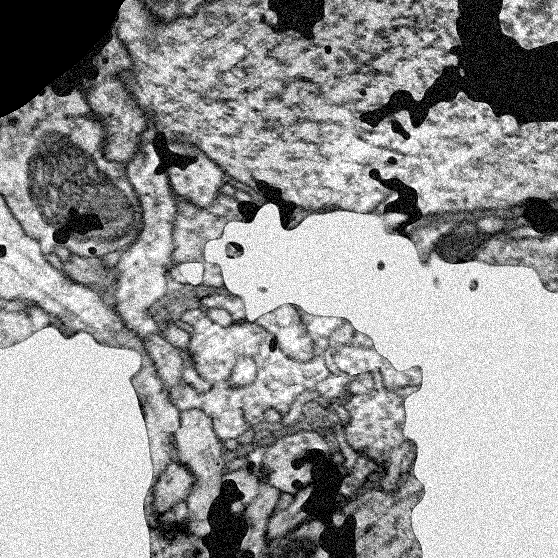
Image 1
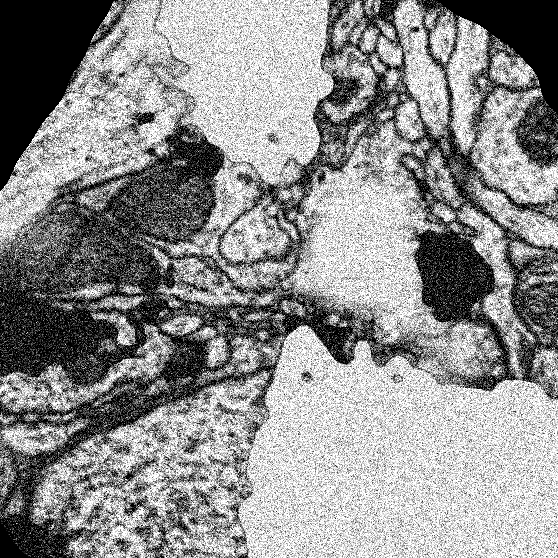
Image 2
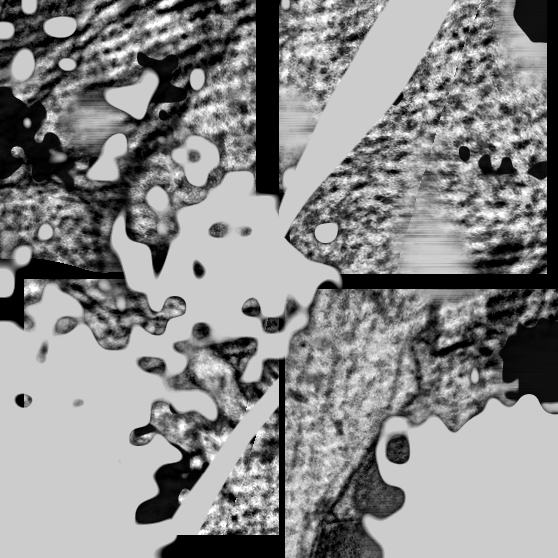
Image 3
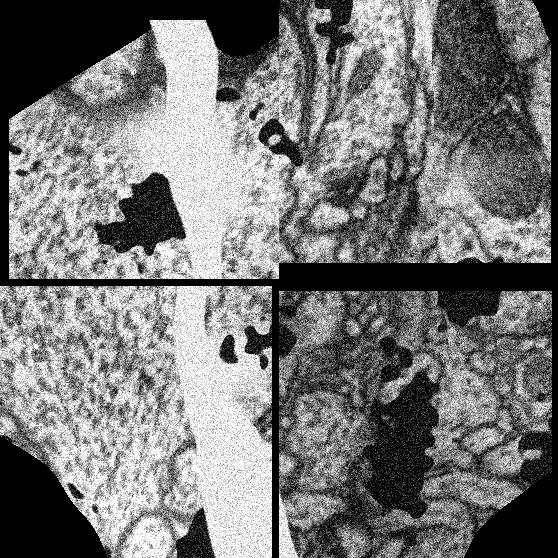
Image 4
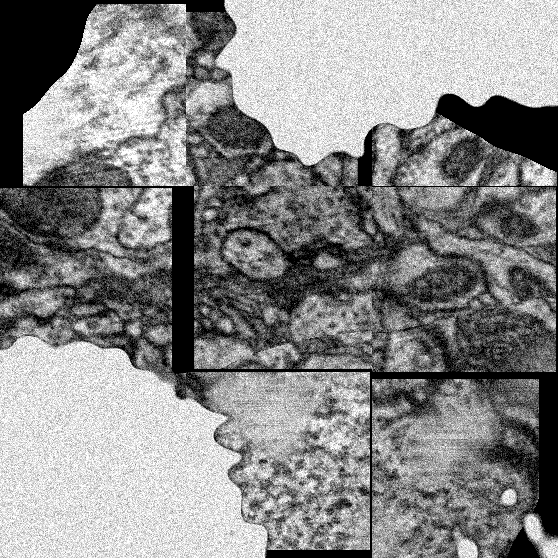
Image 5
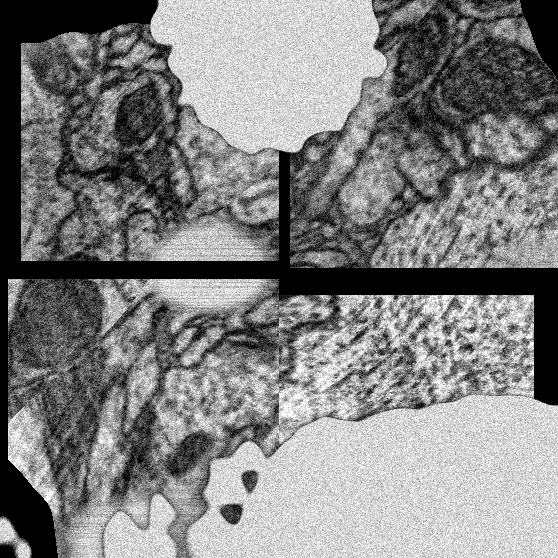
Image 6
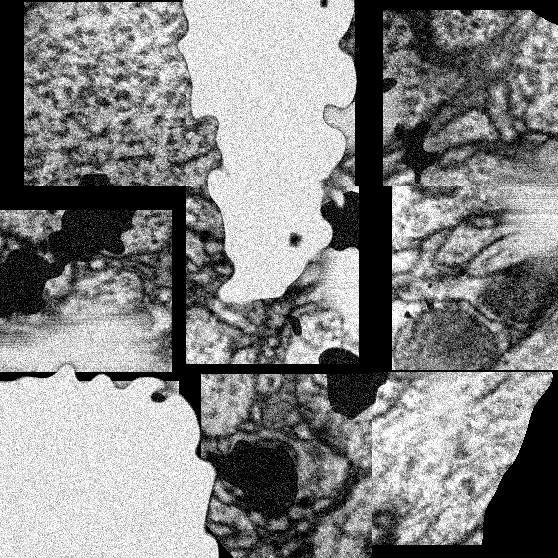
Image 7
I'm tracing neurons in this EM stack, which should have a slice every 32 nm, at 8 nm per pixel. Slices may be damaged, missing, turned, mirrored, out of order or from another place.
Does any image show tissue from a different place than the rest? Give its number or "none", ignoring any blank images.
none

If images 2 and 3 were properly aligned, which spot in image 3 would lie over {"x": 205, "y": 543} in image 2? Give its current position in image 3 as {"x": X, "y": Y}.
{"x": 320, "y": 206}

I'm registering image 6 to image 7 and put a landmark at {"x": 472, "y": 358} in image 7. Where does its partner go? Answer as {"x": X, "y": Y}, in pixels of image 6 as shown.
{"x": 30, "y": 334}

